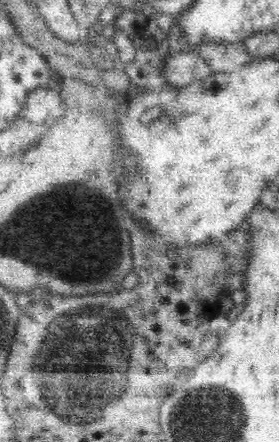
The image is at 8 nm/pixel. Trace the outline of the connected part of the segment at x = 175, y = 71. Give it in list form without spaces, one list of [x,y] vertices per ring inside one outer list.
[[[193,50],[177,52],[163,60],[162,76],[169,84],[178,87],[201,80],[211,73],[215,72],[208,62],[201,59]]]

